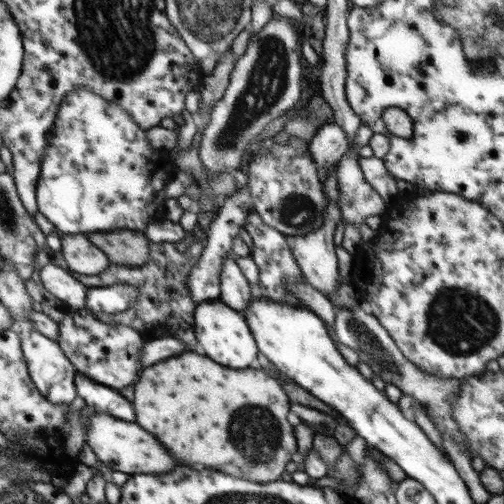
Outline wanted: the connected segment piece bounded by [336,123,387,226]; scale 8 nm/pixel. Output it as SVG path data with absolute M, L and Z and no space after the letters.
M361 124L356 130L353 145L337 162L337 177L339 180L339 205L344 223L359 226L368 216L384 213L386 203L382 196L364 179L362 169L358 164L361 157L359 150L369 144L374 134L366 124Z

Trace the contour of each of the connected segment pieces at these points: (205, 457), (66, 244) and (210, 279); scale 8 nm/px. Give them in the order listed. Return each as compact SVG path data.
M186 352L142 370L134 388L136 422L154 434L182 464L202 464L236 478L266 483L280 478L292 454L297 453L297 439L287 419L290 399L278 381L260 368L230 370L206 356Z
M65 235L61 238L61 251L69 271L84 275L97 275L110 266L109 258L85 235Z
M247 186L240 189L238 193L224 197L221 200L217 214L209 226L210 230L207 232L206 246L203 248L198 262L194 265L194 268L192 268L189 274L188 285L190 296L196 305L212 302L220 298L222 263L226 257L233 255L232 245L234 237L238 235L240 228L244 228L246 219L252 211L254 211L254 201L250 196L250 191Z

